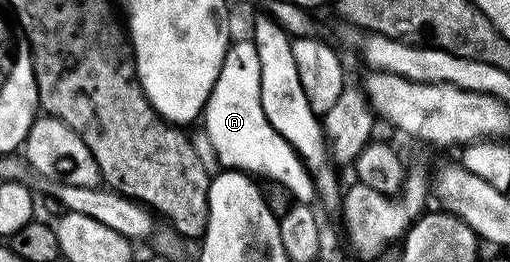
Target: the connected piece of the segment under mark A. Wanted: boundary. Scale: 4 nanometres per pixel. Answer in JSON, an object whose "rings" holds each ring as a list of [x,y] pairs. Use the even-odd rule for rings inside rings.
{"rings":[[[246,41],[246,43],[233,42],[231,46],[229,46],[226,57],[224,58],[224,64],[222,65],[220,72],[216,74],[216,83],[212,87],[212,92],[210,93],[210,97],[208,98],[208,105],[202,112],[202,124],[203,123],[205,129],[208,130],[208,139],[210,142],[212,142],[212,147],[214,150],[216,150],[217,157],[220,158],[222,162],[224,162],[223,166],[225,168],[235,169],[238,171],[243,171],[245,173],[251,173],[253,176],[256,177],[261,177],[260,175],[264,175],[263,178],[265,180],[273,179],[274,181],[278,181],[282,185],[286,185],[286,189],[290,189],[293,200],[299,201],[301,203],[311,204],[313,200],[317,198],[312,176],[309,170],[304,166],[303,159],[298,156],[295,148],[293,148],[291,144],[284,140],[279,135],[279,133],[277,133],[271,127],[270,122],[263,115],[262,101],[260,100],[260,65],[258,53],[256,52],[256,46],[252,41]]]}

